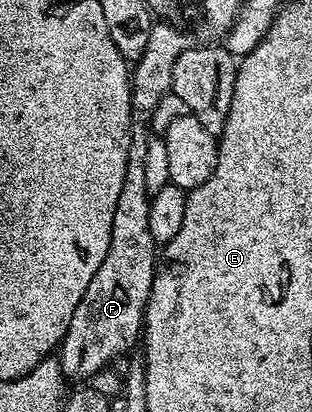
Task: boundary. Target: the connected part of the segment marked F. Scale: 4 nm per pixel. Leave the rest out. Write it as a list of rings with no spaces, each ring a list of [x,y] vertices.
[[[157,23],[152,26],[147,47],[131,69],[129,103],[131,117],[136,124],[132,126],[133,140],[129,142],[123,188],[119,190],[119,199],[115,202],[115,219],[111,219],[111,247],[107,247],[107,256],[103,263],[99,263],[99,271],[95,271],[87,291],[83,291],[83,299],[79,299],[79,307],[75,307],[67,335],[59,346],[61,374],[70,382],[77,381],[73,383],[88,382],[96,373],[113,363],[120,353],[128,354],[128,349],[136,341],[138,344],[143,331],[153,274],[159,264],[159,246],[151,239],[151,227],[147,223],[151,194],[147,191],[143,168],[143,158],[147,155],[149,142],[146,126],[150,124],[150,117],[155,107],[159,106],[159,101],[172,90],[175,59],[179,59],[183,51],[192,49],[195,44],[194,38],[189,38],[183,30],[169,24],[173,23]]]

